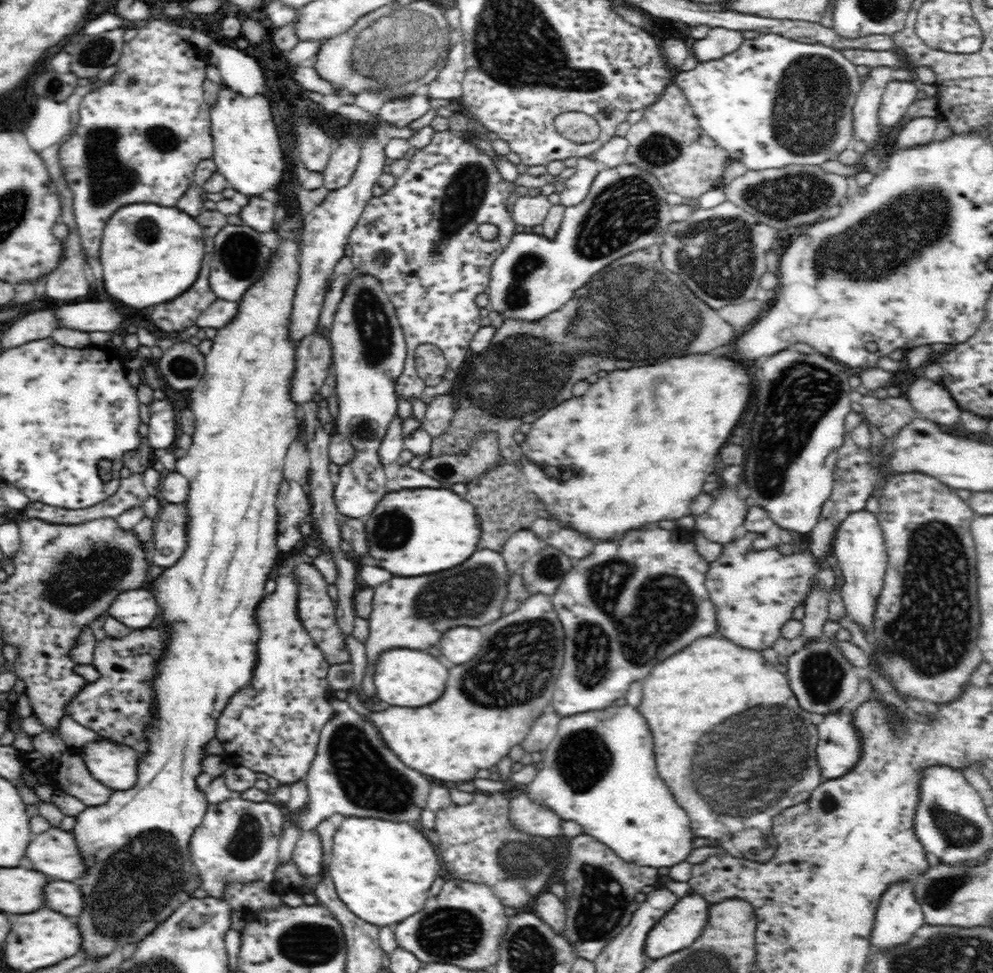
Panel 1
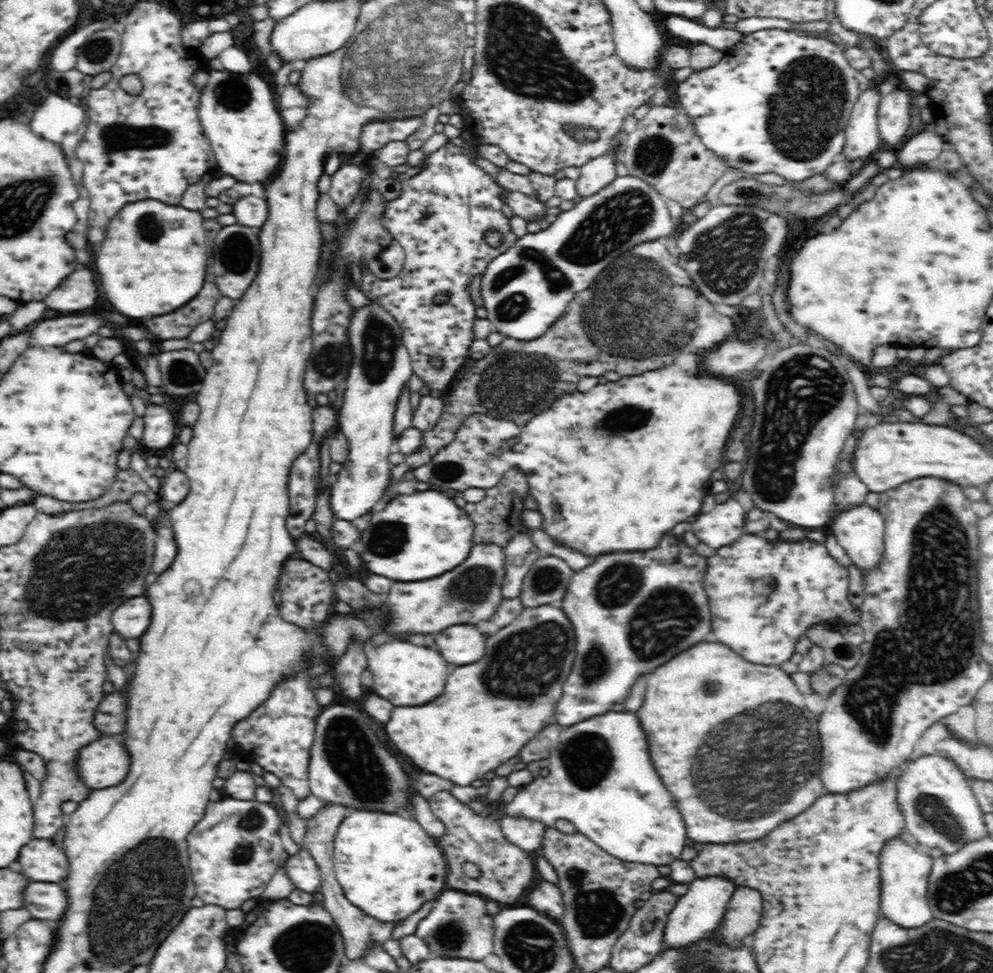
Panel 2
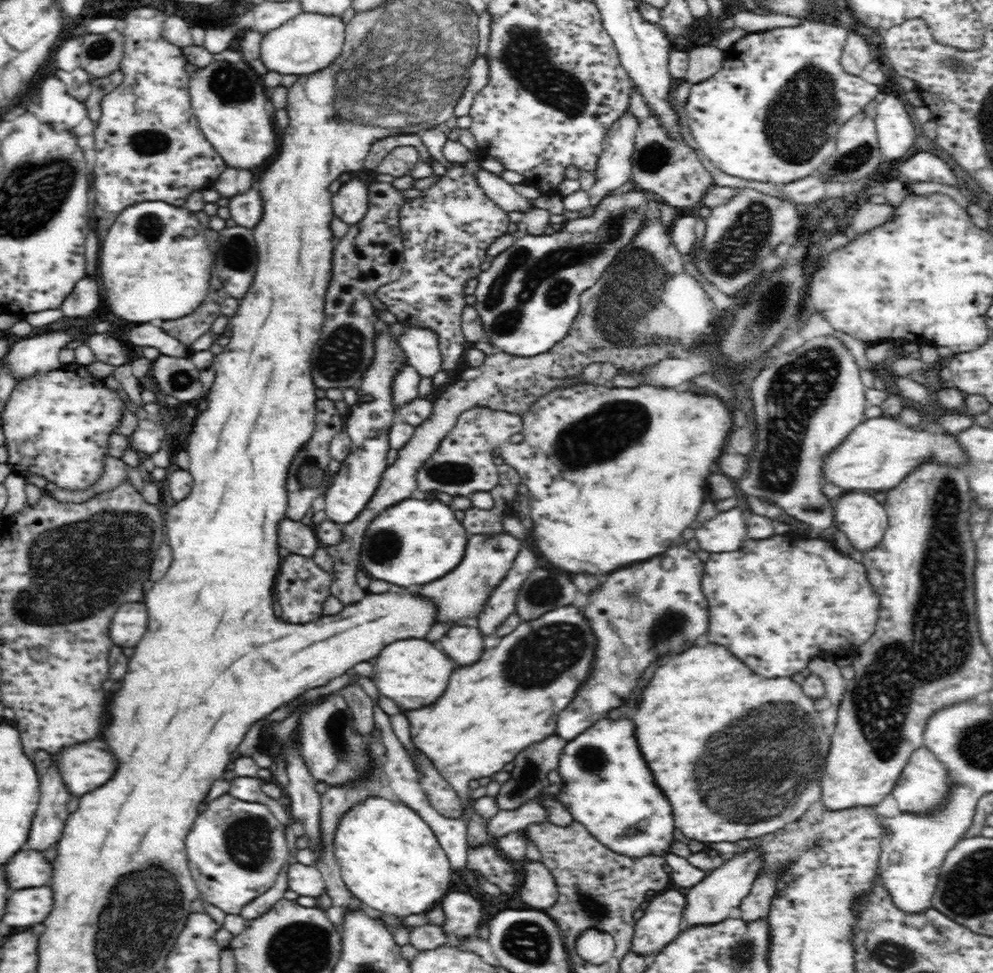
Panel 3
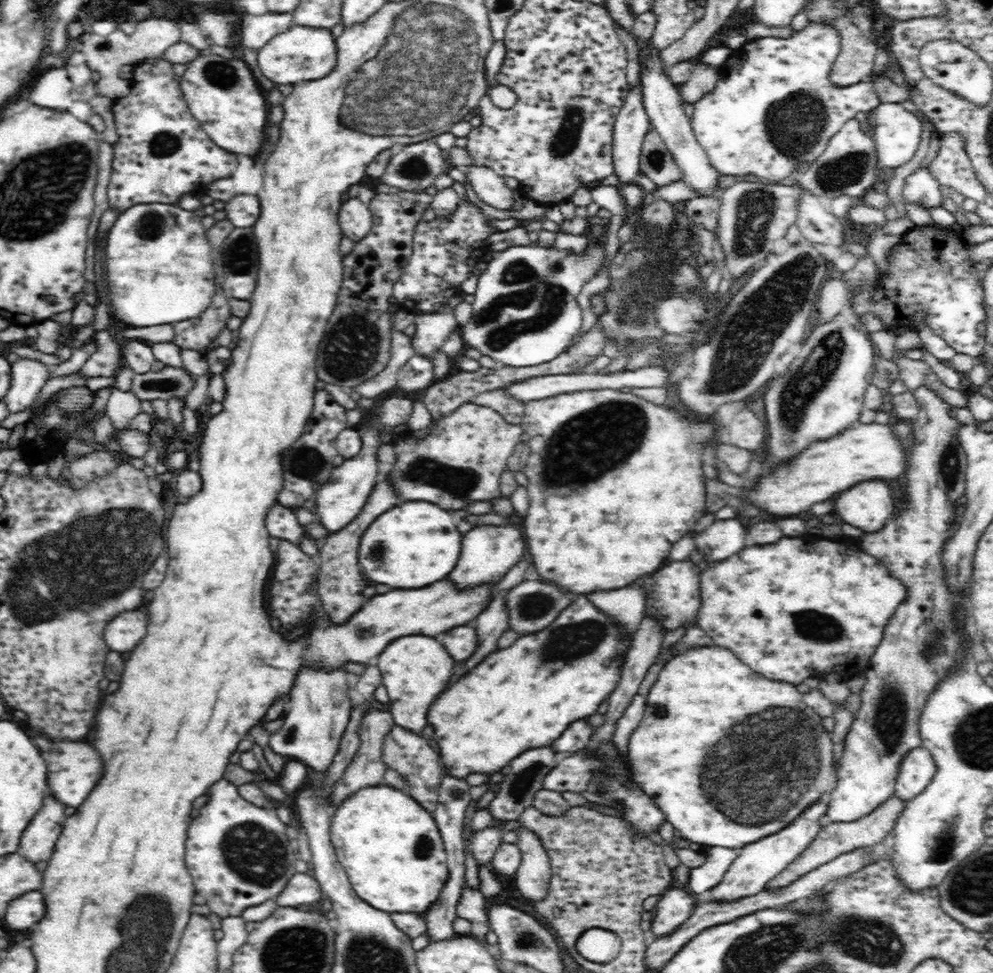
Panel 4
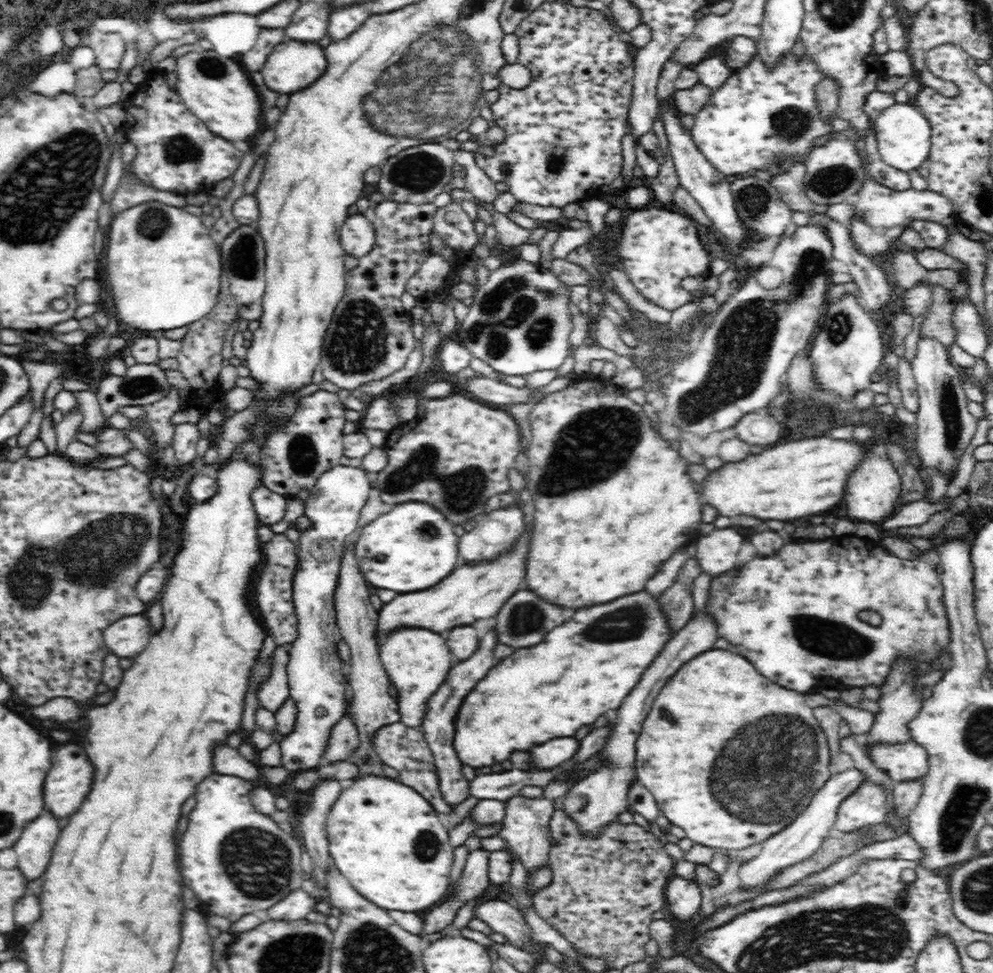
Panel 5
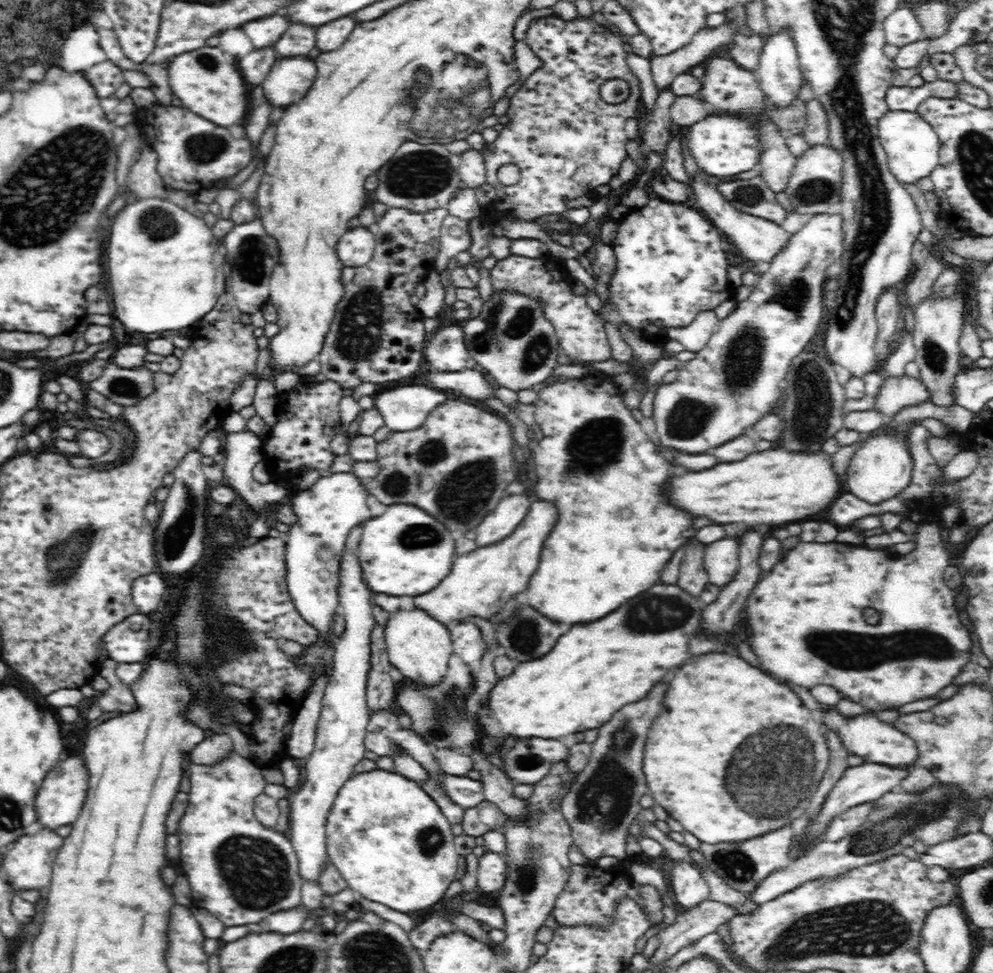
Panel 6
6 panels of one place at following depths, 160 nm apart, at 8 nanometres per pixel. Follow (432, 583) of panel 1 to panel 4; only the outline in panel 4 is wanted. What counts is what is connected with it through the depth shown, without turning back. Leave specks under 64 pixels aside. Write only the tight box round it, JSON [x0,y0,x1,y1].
[448,526,525,589]

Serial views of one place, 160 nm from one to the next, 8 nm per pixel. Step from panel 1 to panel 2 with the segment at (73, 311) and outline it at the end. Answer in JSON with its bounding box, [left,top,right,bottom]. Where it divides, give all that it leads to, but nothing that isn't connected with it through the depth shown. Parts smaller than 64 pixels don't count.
[31,314,105,346]

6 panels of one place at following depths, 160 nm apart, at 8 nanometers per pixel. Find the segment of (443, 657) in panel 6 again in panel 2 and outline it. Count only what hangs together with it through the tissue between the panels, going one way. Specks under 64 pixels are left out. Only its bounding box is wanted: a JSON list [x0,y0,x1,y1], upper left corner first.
[364,638,448,706]

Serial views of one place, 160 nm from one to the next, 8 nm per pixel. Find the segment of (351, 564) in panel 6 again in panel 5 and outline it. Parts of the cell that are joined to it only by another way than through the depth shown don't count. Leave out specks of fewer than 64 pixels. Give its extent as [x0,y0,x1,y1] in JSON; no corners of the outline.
[323,716,360,762]

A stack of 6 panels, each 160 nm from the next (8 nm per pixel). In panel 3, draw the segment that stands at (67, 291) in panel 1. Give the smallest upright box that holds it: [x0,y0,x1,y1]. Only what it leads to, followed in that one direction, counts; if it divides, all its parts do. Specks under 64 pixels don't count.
[60,276,100,316]

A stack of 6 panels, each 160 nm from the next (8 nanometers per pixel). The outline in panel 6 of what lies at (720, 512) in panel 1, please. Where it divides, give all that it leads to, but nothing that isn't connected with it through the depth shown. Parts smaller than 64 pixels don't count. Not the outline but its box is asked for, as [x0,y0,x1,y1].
[702,537,739,588]

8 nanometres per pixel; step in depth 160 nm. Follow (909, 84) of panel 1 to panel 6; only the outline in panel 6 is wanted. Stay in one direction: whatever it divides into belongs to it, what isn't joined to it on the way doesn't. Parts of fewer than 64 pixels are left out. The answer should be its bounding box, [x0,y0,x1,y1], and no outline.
[878,109,941,183]

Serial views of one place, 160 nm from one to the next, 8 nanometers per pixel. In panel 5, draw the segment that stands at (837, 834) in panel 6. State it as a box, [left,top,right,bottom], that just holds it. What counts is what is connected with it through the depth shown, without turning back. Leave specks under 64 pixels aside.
[833,780,888,833]

